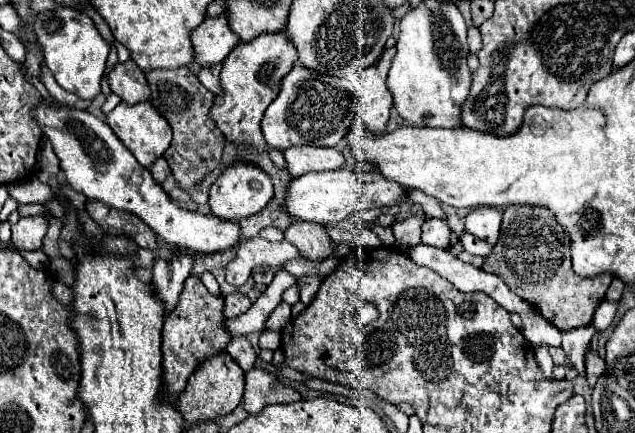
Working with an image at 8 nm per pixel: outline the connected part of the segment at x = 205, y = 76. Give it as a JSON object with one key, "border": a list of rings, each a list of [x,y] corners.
{"border":[[[214,65],[214,67],[202,67],[202,69],[198,71],[200,83],[202,83],[208,91],[212,91],[212,93],[220,93],[220,85],[218,85],[220,69],[222,69],[222,65]]]}

